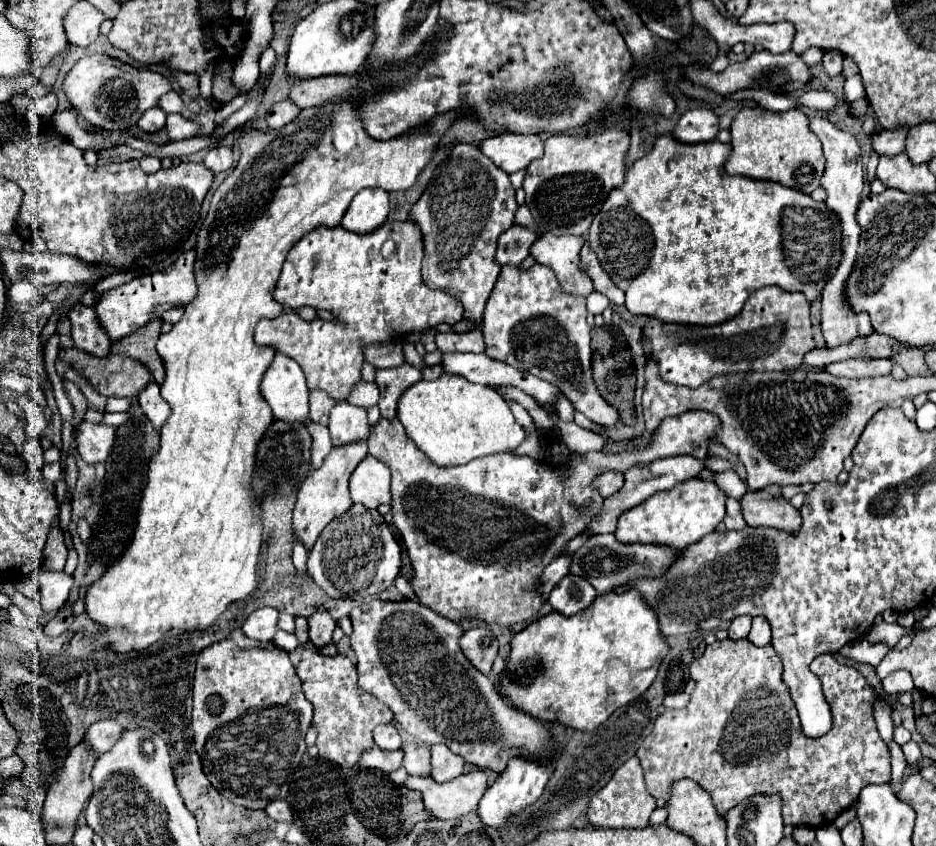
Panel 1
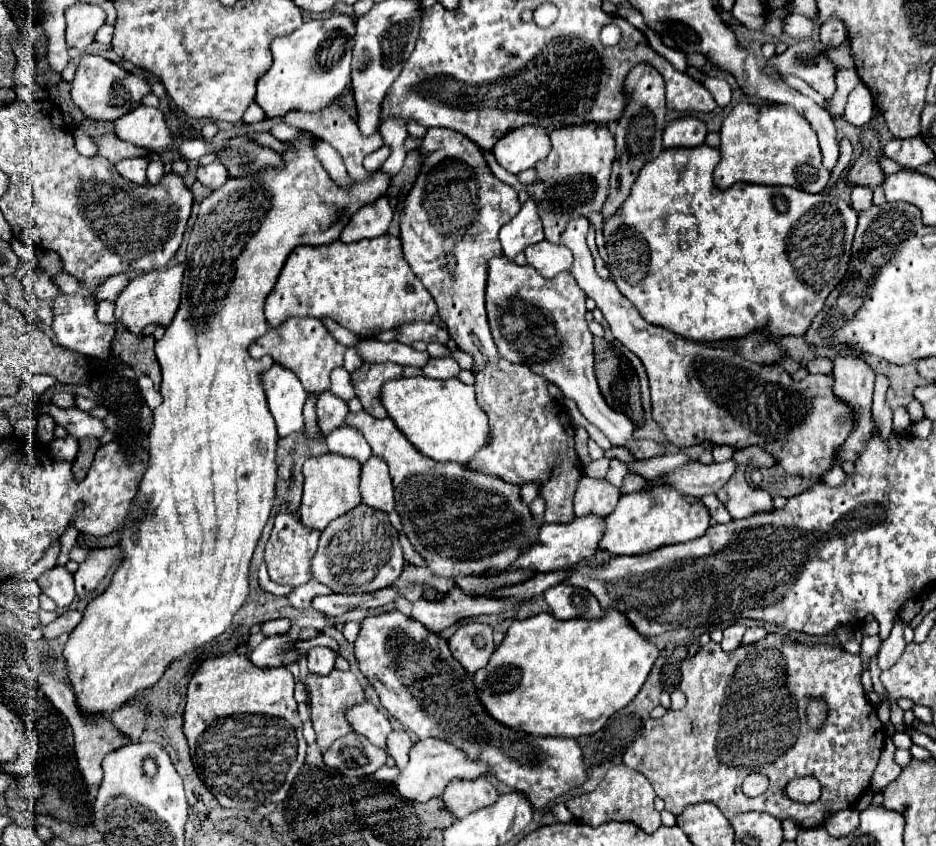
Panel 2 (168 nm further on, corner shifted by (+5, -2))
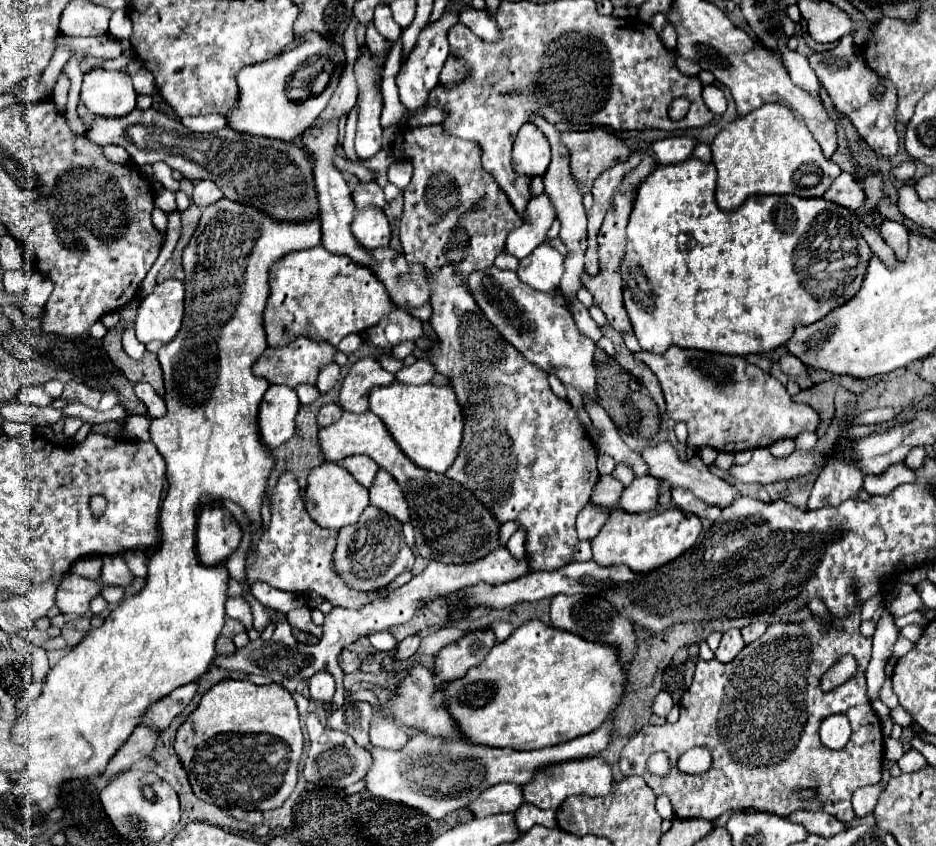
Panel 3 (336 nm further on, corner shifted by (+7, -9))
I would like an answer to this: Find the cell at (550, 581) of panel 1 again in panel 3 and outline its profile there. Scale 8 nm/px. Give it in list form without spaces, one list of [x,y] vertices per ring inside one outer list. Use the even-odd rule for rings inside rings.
[[[412,634],[412,636],[404,638],[404,640],[400,642],[400,646],[398,646],[398,654],[396,654],[396,656],[398,656],[400,660],[406,660],[408,656],[412,656],[412,654],[418,650],[420,642],[422,642],[422,638],[420,638],[418,634]]]

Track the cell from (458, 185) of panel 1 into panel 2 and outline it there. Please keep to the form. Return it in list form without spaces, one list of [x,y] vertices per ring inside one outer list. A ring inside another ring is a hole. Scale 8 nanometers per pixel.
[[[428,131],[420,143],[422,165],[416,177],[412,191],[406,197],[404,211],[400,213],[400,239],[404,245],[404,257],[420,277],[422,285],[432,293],[440,319],[448,325],[450,337],[456,341],[458,349],[470,353],[474,357],[472,373],[476,377],[474,389],[478,405],[488,415],[490,425],[490,441],[486,447],[474,455],[466,467],[484,475],[494,475],[504,479],[506,483],[524,485],[536,483],[540,497],[546,501],[544,523],[570,523],[574,519],[574,493],[582,479],[580,457],[574,449],[574,427],[570,419],[564,417],[562,407],[550,395],[550,381],[544,375],[534,373],[526,365],[510,363],[510,371],[500,369],[500,353],[494,343],[494,337],[488,327],[486,309],[484,309],[484,291],[486,291],[486,263],[488,259],[502,255],[502,245],[498,239],[498,231],[506,225],[518,211],[520,201],[518,193],[498,181],[490,171],[482,151],[458,131]]]

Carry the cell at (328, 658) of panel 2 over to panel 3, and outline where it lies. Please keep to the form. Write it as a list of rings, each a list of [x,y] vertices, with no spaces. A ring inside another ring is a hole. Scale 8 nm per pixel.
[[[324,670],[320,674],[314,674],[308,680],[308,686],[310,686],[312,700],[316,700],[320,704],[330,702],[334,696],[334,678],[332,678],[332,674],[324,674]]]

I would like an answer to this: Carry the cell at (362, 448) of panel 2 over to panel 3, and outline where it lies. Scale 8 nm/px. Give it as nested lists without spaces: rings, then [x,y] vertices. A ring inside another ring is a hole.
[[[348,456],[348,458],[340,460],[340,466],[344,466],[366,488],[370,488],[372,480],[378,472],[378,464],[368,456]]]

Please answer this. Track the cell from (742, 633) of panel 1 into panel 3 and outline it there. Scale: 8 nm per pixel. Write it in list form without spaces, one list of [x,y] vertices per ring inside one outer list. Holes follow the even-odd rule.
[[[732,628],[732,630],[728,630],[728,632],[722,634],[720,646],[716,650],[716,660],[730,662],[742,648],[744,648],[744,642],[742,642],[740,630],[738,628]]]

